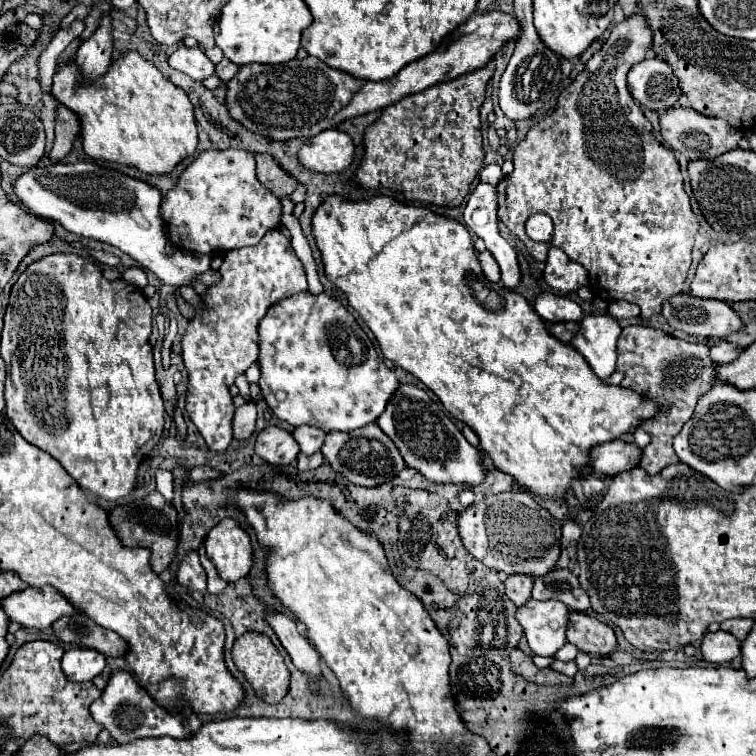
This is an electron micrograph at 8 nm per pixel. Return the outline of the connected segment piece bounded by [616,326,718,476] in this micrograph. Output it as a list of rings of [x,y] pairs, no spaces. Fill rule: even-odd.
[[[626,326],[618,338],[618,366],[616,370],[624,374],[622,388],[632,388],[644,398],[660,404],[658,412],[640,422],[640,428],[650,434],[650,444],[644,448],[640,458],[640,468],[648,474],[658,474],[666,466],[680,462],[674,452],[674,438],[688,422],[694,412],[696,402],[716,384],[716,362],[710,358],[708,344],[694,344],[688,340],[674,338],[662,330],[648,326]]]

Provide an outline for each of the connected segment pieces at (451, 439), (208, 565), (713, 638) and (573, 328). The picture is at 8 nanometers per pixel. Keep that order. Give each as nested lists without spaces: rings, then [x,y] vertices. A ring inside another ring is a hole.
[[[400,384],[398,392],[390,398],[386,410],[378,418],[378,426],[398,446],[406,466],[418,470],[428,482],[462,484],[468,488],[484,484],[486,468],[480,450],[464,438],[464,434],[448,418],[438,398],[428,390],[412,384]]]
[[[200,548],[198,554],[200,554],[200,562],[202,562],[202,566],[204,566],[206,574],[208,574],[208,592],[210,592],[210,594],[220,594],[228,584],[222,582],[222,578],[218,578],[212,562],[210,562],[210,560],[206,558],[206,554],[204,554],[204,548]]]
[[[718,630],[718,632],[708,632],[702,640],[702,658],[706,662],[714,664],[724,664],[732,662],[740,656],[740,640],[734,638],[734,634]]]
[[[556,322],[548,326],[548,332],[556,336],[560,342],[570,342],[570,338],[578,332],[580,324],[578,322]]]

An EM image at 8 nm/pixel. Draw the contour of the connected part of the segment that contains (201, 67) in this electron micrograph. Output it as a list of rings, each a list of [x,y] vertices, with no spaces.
[[[182,46],[168,58],[168,64],[174,70],[188,74],[192,80],[198,80],[198,82],[202,82],[204,78],[214,74],[214,64],[210,62],[210,58],[200,48]]]

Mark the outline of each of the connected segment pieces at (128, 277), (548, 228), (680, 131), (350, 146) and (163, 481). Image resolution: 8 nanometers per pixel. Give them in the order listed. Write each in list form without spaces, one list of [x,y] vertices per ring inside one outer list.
[[[130,266],[122,276],[124,276],[126,282],[130,282],[130,284],[134,284],[134,286],[138,286],[138,288],[144,288],[144,286],[148,284],[146,272],[144,272],[142,268],[138,268],[138,266]]]
[[[535,214],[527,220],[525,231],[532,240],[547,243],[554,235],[554,224],[549,216]]]
[[[674,106],[660,116],[660,132],[662,138],[688,160],[700,160],[700,158],[712,160],[720,154],[738,148],[738,142],[742,138],[742,132],[728,126],[728,122],[724,122],[722,118],[708,118],[692,108],[682,108],[682,106]]]
[[[328,128],[318,136],[312,136],[308,144],[300,148],[298,156],[306,168],[330,174],[346,170],[354,160],[354,152],[354,140],[346,132]]]
[[[158,470],[156,472],[156,488],[168,502],[172,502],[174,500],[174,474],[170,470]]]

